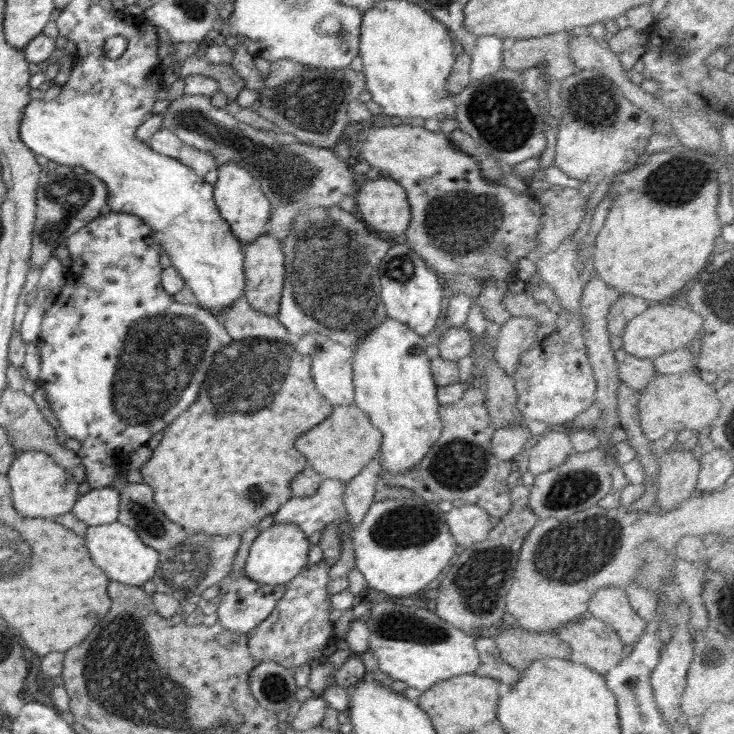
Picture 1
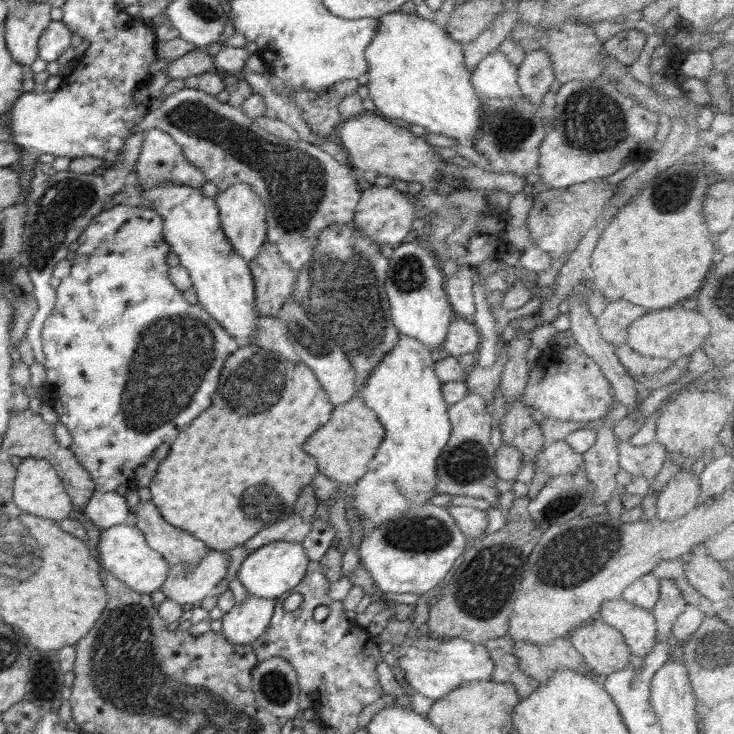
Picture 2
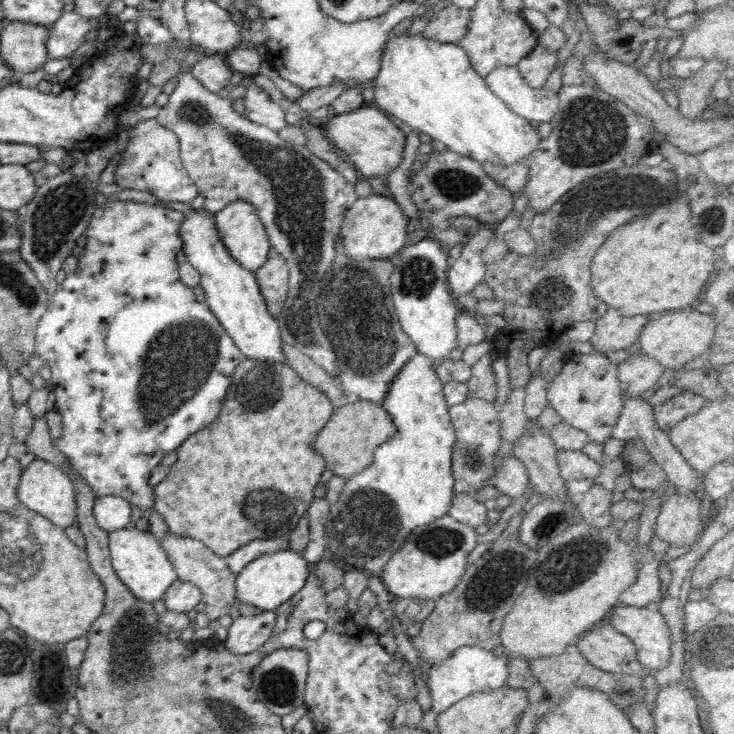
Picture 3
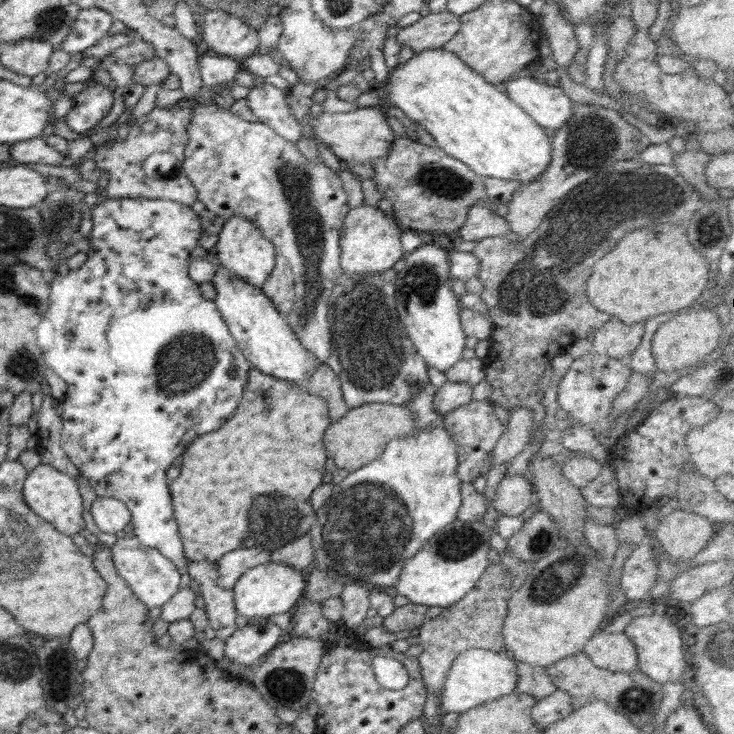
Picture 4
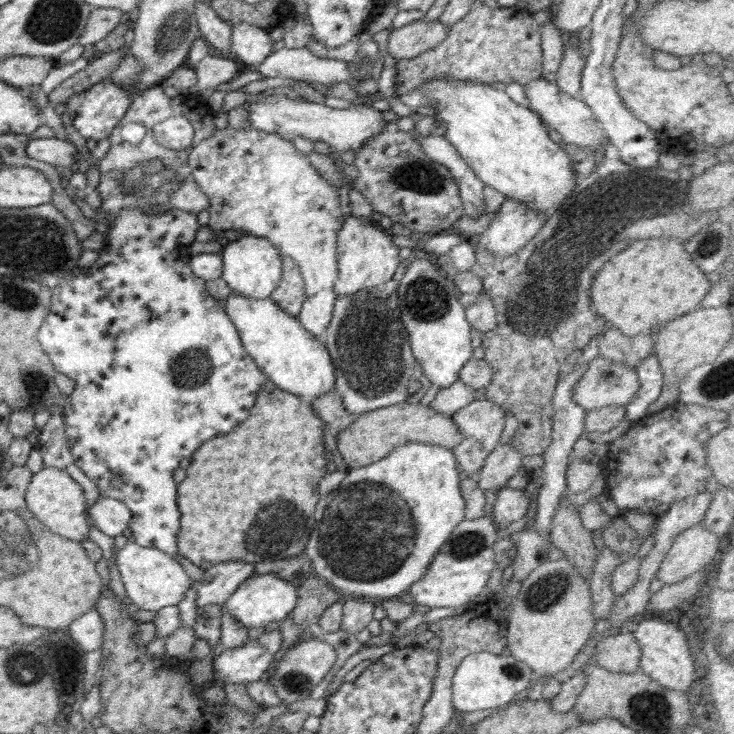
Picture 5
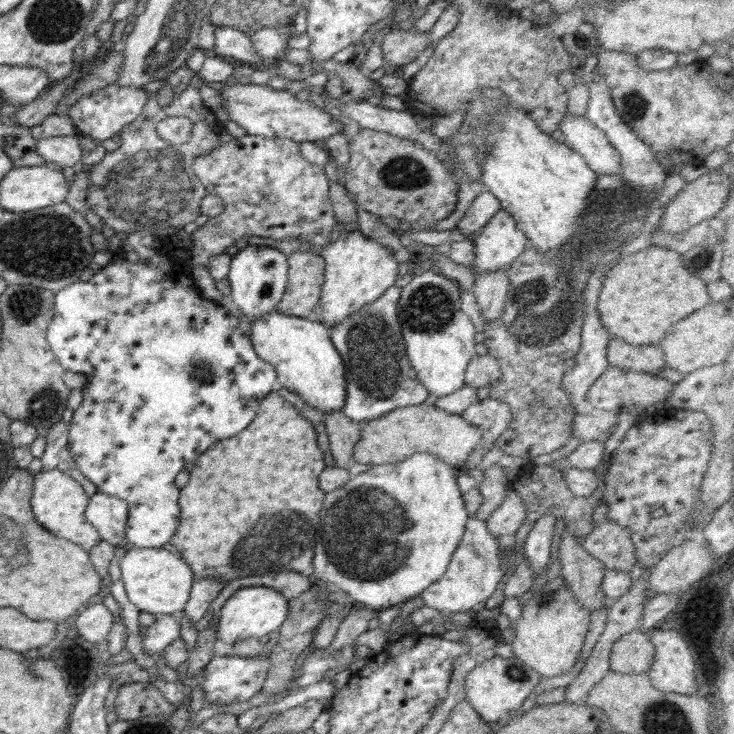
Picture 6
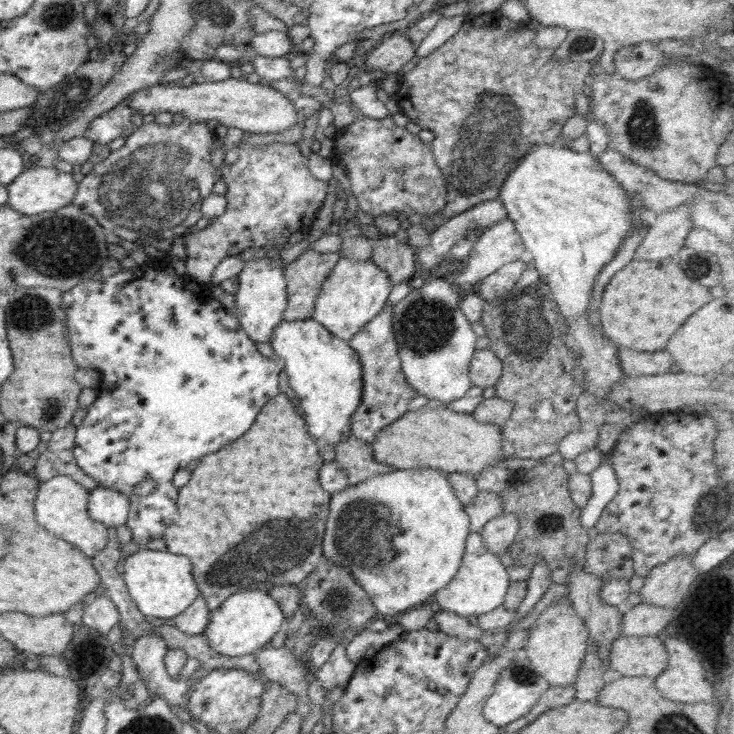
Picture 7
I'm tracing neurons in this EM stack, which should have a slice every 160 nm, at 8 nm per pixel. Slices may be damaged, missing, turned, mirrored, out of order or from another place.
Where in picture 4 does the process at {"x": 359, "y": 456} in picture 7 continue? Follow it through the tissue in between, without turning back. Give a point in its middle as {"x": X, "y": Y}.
{"x": 323, "y": 382}

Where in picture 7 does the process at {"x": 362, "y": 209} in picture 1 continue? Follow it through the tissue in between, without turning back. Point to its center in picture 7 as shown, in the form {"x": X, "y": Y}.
{"x": 354, "y": 291}

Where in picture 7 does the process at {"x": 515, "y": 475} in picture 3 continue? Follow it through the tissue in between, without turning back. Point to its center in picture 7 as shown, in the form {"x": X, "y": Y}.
{"x": 500, "y": 533}

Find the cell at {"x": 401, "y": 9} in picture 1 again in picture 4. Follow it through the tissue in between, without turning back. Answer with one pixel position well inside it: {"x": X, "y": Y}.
{"x": 471, "y": 120}

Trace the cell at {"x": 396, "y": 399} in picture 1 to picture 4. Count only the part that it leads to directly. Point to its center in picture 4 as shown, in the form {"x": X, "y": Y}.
{"x": 380, "y": 516}

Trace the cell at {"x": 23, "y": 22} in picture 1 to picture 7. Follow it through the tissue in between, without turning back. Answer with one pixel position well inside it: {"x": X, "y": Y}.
{"x": 9, "y": 93}

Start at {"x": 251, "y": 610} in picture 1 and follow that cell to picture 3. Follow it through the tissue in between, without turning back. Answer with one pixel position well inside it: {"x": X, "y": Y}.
{"x": 246, "y": 635}

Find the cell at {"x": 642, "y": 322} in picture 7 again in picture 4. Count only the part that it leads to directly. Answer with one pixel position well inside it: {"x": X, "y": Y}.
{"x": 654, "y": 271}

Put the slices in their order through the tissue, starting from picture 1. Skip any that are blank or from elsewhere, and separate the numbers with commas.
1, 2, 3, 4, 5, 6, 7

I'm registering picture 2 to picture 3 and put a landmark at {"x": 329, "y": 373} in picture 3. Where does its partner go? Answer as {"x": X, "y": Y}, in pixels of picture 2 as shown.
{"x": 329, "y": 373}

